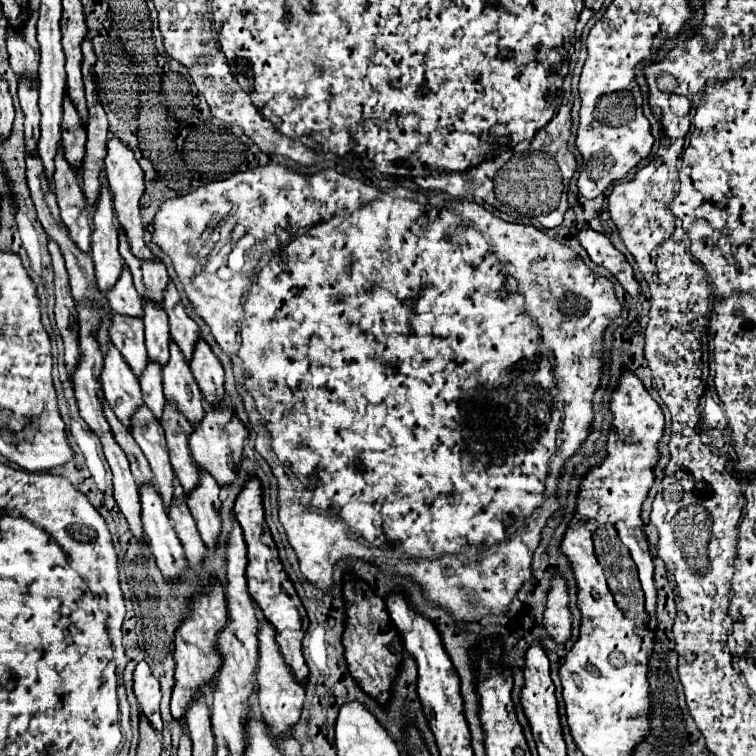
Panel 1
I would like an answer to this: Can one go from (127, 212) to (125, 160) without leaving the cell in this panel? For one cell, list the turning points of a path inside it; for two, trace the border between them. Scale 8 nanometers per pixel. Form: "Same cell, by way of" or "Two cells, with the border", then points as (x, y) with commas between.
Same cell, by way of (132, 186)

